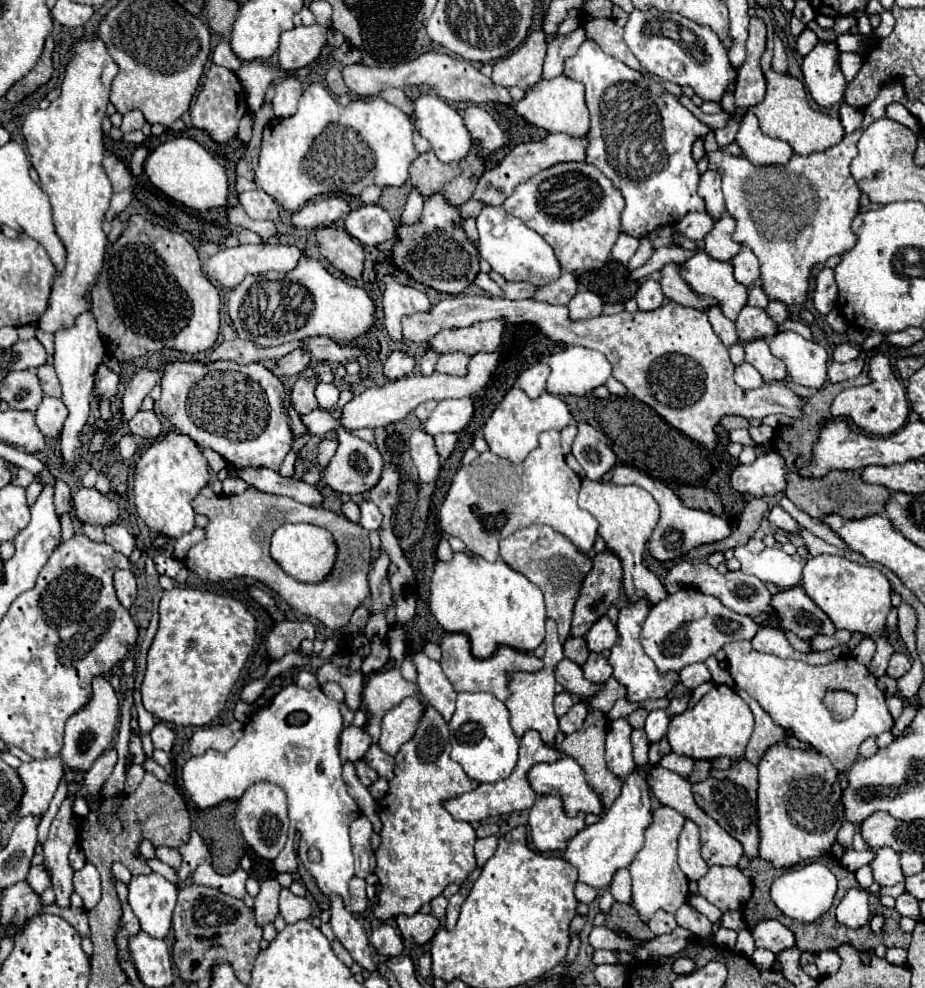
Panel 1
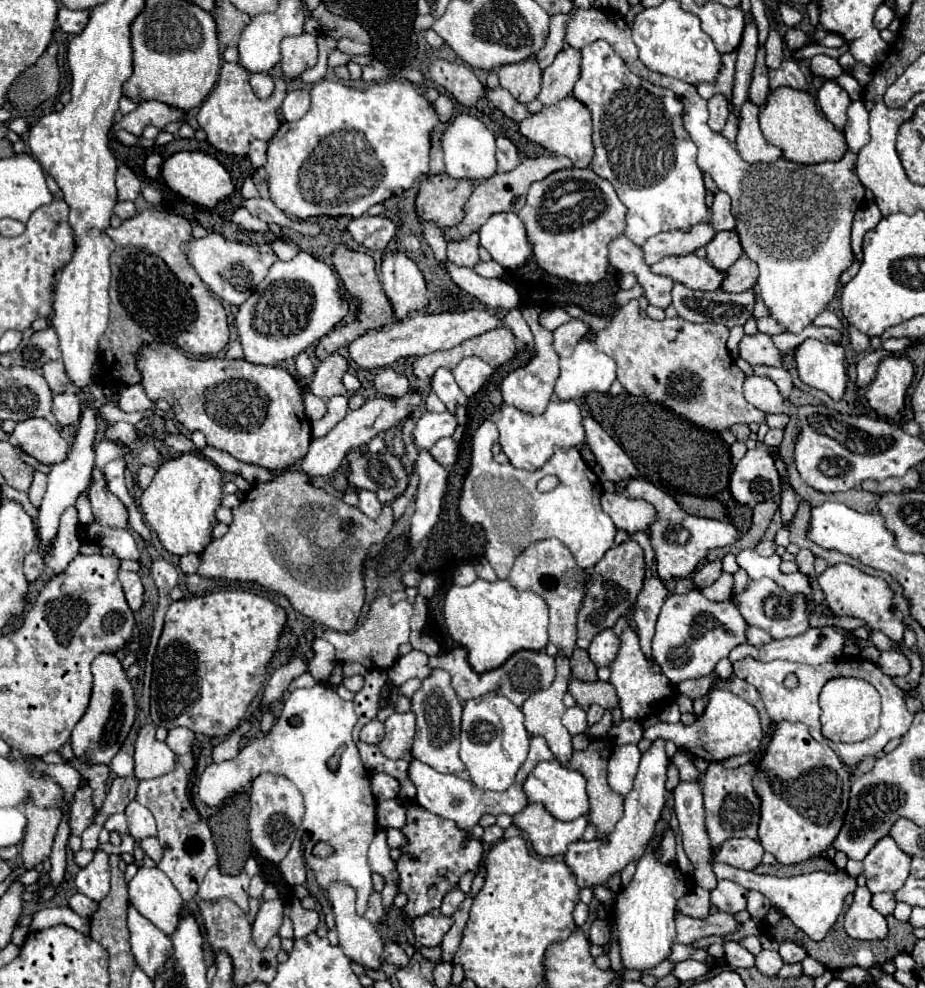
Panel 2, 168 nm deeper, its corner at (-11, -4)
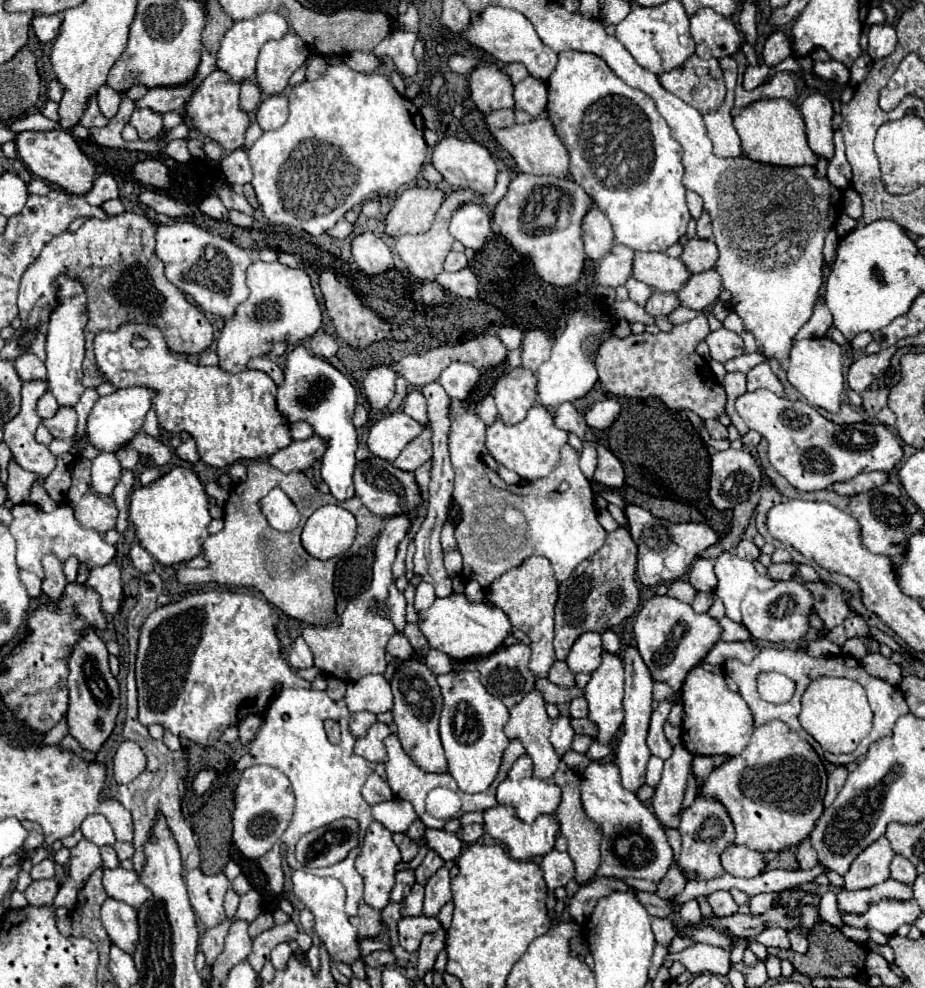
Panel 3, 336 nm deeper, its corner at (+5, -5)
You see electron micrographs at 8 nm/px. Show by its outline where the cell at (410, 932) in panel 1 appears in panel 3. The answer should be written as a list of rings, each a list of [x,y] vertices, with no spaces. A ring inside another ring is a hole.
[[[414,916],[414,918],[402,918],[398,922],[398,932],[400,932],[400,946],[408,952],[416,952],[420,946],[420,940],[428,932],[436,932],[436,928],[442,928],[436,918],[428,916]]]

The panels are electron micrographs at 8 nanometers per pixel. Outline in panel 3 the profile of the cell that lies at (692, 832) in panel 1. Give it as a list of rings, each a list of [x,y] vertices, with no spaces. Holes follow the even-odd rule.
[[[674,746],[674,754],[664,762],[662,780],[652,798],[654,814],[664,828],[678,828],[682,814],[682,800],[686,792],[686,776],[692,764],[692,754],[682,746]]]

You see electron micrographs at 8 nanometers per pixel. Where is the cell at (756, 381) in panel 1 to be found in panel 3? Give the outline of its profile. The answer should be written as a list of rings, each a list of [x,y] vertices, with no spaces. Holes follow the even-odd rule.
[[[754,390],[746,392],[736,398],[736,412],[742,416],[746,426],[750,430],[760,432],[768,440],[768,460],[770,464],[798,490],[804,492],[816,492],[816,490],[826,490],[834,482],[846,482],[858,476],[860,472],[890,472],[904,456],[900,440],[894,436],[894,432],[884,426],[884,424],[868,424],[868,422],[858,422],[858,424],[834,424],[826,420],[820,412],[816,412],[810,404],[800,402],[800,400],[786,400],[776,396],[770,390]]]

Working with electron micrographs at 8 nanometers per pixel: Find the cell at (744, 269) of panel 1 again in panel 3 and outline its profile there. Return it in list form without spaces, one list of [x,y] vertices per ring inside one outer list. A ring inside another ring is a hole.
[[[712,268],[702,274],[692,274],[688,284],[678,292],[678,298],[682,306],[692,310],[704,310],[708,308],[722,292],[722,280],[720,274]]]

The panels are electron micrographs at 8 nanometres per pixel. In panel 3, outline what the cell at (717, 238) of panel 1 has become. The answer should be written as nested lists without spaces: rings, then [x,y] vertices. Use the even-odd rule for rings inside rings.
[[[692,238],[684,246],[684,252],[682,252],[680,260],[686,264],[686,268],[692,274],[698,274],[698,272],[714,268],[714,264],[718,260],[718,248],[716,248],[712,238],[708,238],[708,240]]]

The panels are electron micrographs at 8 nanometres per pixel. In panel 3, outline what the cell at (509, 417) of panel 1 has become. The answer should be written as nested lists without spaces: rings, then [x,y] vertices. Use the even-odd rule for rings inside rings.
[[[532,406],[528,410],[528,416],[524,422],[508,426],[500,418],[496,418],[494,424],[488,426],[486,436],[486,448],[494,456],[494,460],[508,470],[514,470],[522,480],[536,480],[542,476],[548,476],[552,468],[560,460],[560,450],[568,442],[568,432],[556,428],[554,416],[544,406]]]

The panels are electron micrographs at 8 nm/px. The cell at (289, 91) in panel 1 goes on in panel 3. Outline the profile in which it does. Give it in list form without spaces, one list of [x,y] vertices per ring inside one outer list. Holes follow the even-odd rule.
[[[284,94],[268,96],[256,110],[256,122],[262,130],[276,130],[284,126],[288,118],[288,98]]]

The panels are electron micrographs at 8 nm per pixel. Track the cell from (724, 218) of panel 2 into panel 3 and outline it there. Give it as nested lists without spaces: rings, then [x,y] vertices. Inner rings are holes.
[[[706,210],[698,218],[698,238],[712,238],[712,220]]]

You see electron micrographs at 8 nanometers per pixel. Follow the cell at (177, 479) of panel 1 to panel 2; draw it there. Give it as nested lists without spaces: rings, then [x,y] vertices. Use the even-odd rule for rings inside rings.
[[[186,453],[178,459],[172,459],[164,463],[150,487],[142,493],[140,507],[144,513],[144,519],[148,525],[156,531],[162,547],[172,555],[186,555],[186,553],[202,553],[204,547],[212,541],[212,527],[216,521],[216,509],[222,503],[222,477],[216,465],[212,465],[208,459]]]

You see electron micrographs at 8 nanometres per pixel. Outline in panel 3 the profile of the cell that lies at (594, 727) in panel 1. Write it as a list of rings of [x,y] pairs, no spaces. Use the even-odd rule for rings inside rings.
[[[560,760],[558,770],[554,774],[554,782],[562,788],[562,802],[556,810],[556,818],[560,822],[560,836],[568,838],[568,854],[574,858],[576,864],[576,882],[586,884],[594,878],[596,868],[600,866],[600,842],[602,842],[602,832],[598,830],[596,822],[588,818],[588,814],[582,808],[582,798],[580,798],[580,776],[572,772],[564,760]]]

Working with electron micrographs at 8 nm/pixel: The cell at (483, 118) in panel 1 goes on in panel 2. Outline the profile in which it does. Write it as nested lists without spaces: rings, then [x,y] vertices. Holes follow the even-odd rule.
[[[498,137],[498,139],[496,139],[496,145],[498,145],[498,153],[496,153],[496,159],[498,159],[498,173],[512,171],[512,169],[516,169],[516,167],[522,163],[520,153],[518,153],[518,149],[512,145],[510,139]]]

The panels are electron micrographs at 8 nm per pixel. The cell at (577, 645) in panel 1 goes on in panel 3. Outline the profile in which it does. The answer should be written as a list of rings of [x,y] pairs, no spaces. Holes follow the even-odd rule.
[[[556,660],[552,664],[550,674],[548,674],[548,680],[552,680],[558,686],[564,686],[564,688],[574,688],[576,686],[574,674],[572,674],[572,670],[568,668],[568,664],[564,660]]]

